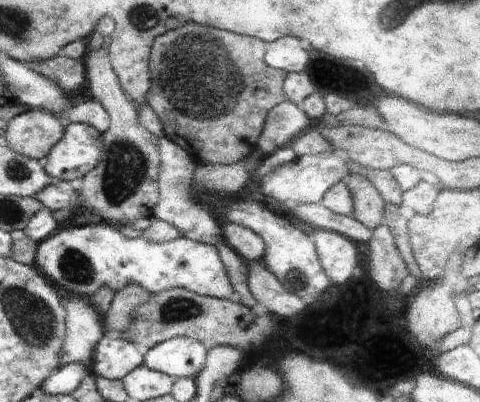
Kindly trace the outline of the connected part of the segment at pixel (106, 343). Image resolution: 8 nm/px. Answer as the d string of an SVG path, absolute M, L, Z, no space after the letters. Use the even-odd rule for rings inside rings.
M104 335L93 352L90 371L108 380L122 380L143 363L144 355L135 348L133 342Z

